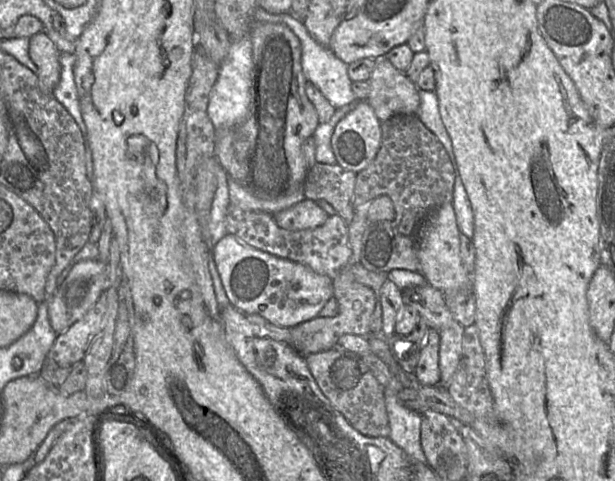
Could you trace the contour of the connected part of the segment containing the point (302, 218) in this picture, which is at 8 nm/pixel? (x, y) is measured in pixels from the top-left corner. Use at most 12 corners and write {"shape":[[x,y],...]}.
{"shape":[[306,198],[275,213],[279,227],[298,231],[321,226],[328,216]]}

